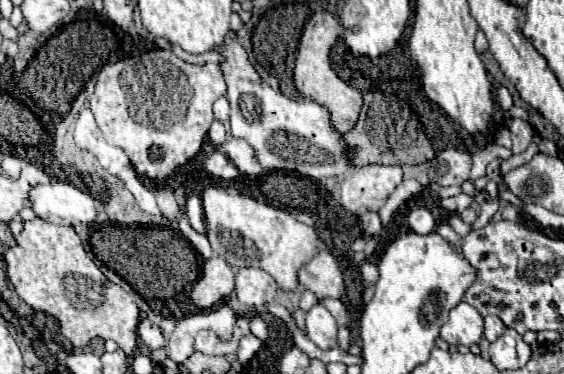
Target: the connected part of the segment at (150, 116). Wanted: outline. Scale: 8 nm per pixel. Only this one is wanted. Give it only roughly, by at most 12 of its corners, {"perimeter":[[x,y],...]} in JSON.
{"perimeter":[[170,49],[104,65],[90,109],[138,175],[202,147],[220,63]]}

